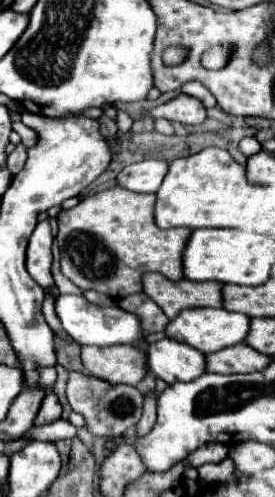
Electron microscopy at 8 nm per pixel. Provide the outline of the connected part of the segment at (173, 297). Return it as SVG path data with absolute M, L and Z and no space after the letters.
M148 272L146 276L142 276L142 286L144 286L142 292L148 298L152 298L170 320L176 318L178 312L186 308L198 308L198 306L220 308L222 306L220 282L192 282L186 278L172 282L164 278L162 274Z

